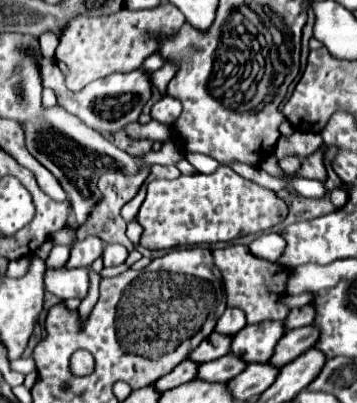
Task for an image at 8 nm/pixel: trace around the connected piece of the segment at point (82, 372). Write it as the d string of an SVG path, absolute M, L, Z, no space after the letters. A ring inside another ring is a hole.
M78 350L71 356L71 372L73 375L85 376L93 372L94 357L86 350Z

